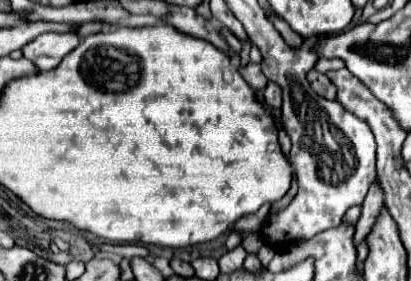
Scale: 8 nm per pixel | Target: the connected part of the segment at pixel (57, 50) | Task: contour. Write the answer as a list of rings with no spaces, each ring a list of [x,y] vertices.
[[[47,32],[31,40],[27,46],[23,46],[23,56],[43,72],[55,70],[59,62],[79,44],[77,34],[55,34]]]

